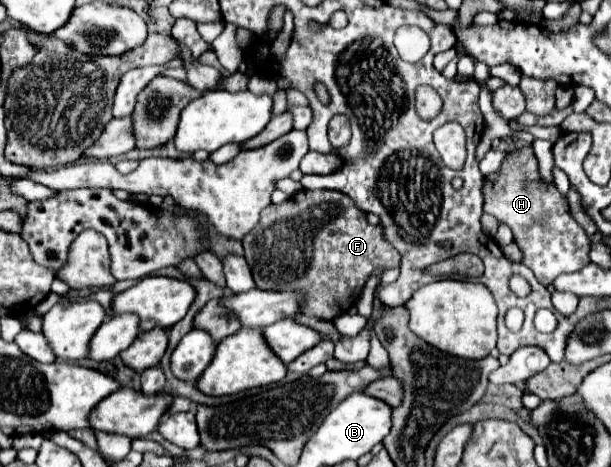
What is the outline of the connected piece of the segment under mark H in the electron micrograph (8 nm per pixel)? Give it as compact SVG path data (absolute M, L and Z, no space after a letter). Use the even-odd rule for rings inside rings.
M531 147L515 151L499 173L485 177L483 199L485 213L491 213L513 231L513 239L523 251L523 263L535 273L541 285L547 287L559 275L579 271L589 263L589 237L569 215L567 201L559 191L541 185Z

